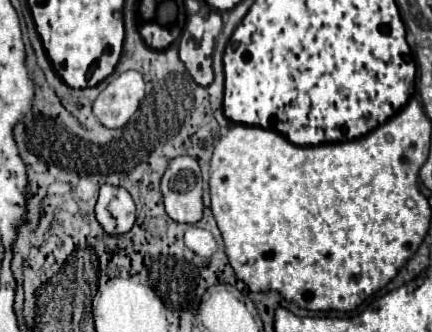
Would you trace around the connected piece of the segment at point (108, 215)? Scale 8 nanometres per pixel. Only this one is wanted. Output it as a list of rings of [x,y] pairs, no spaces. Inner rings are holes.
[[[101,189],[95,215],[105,233],[121,235],[135,223],[135,203],[127,189]]]

